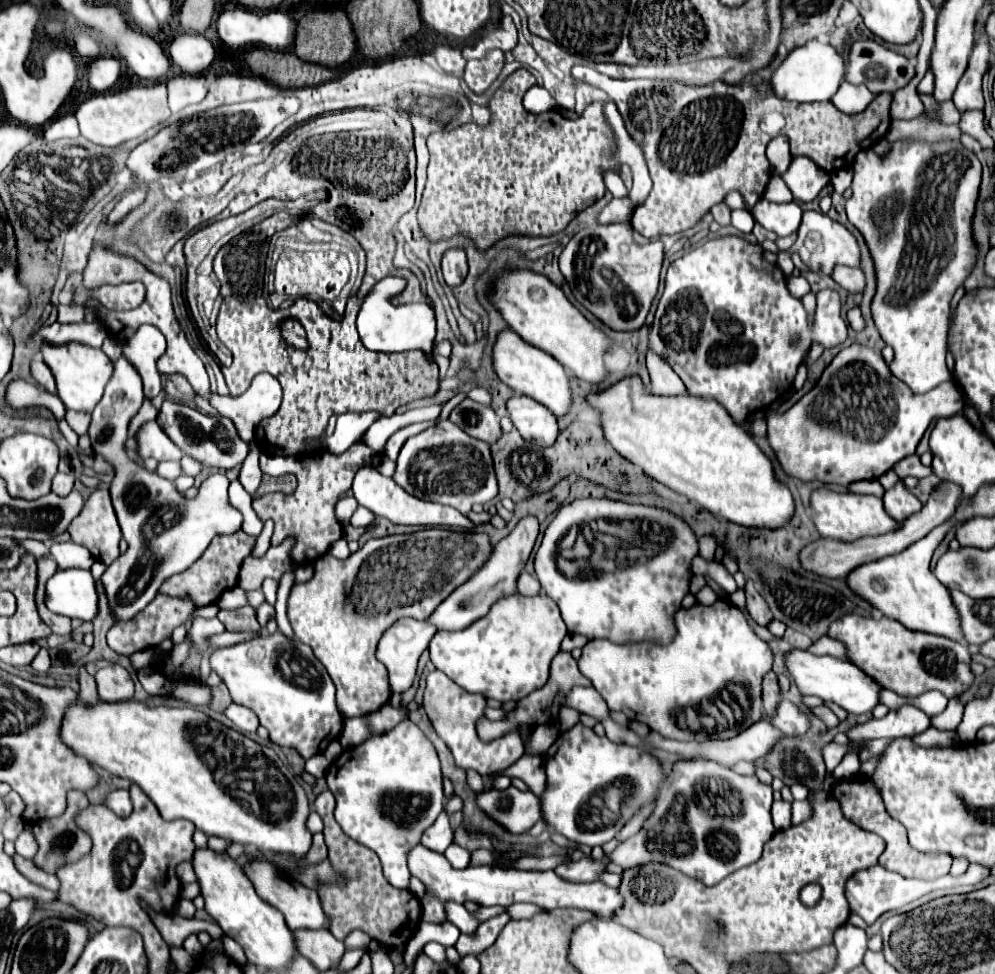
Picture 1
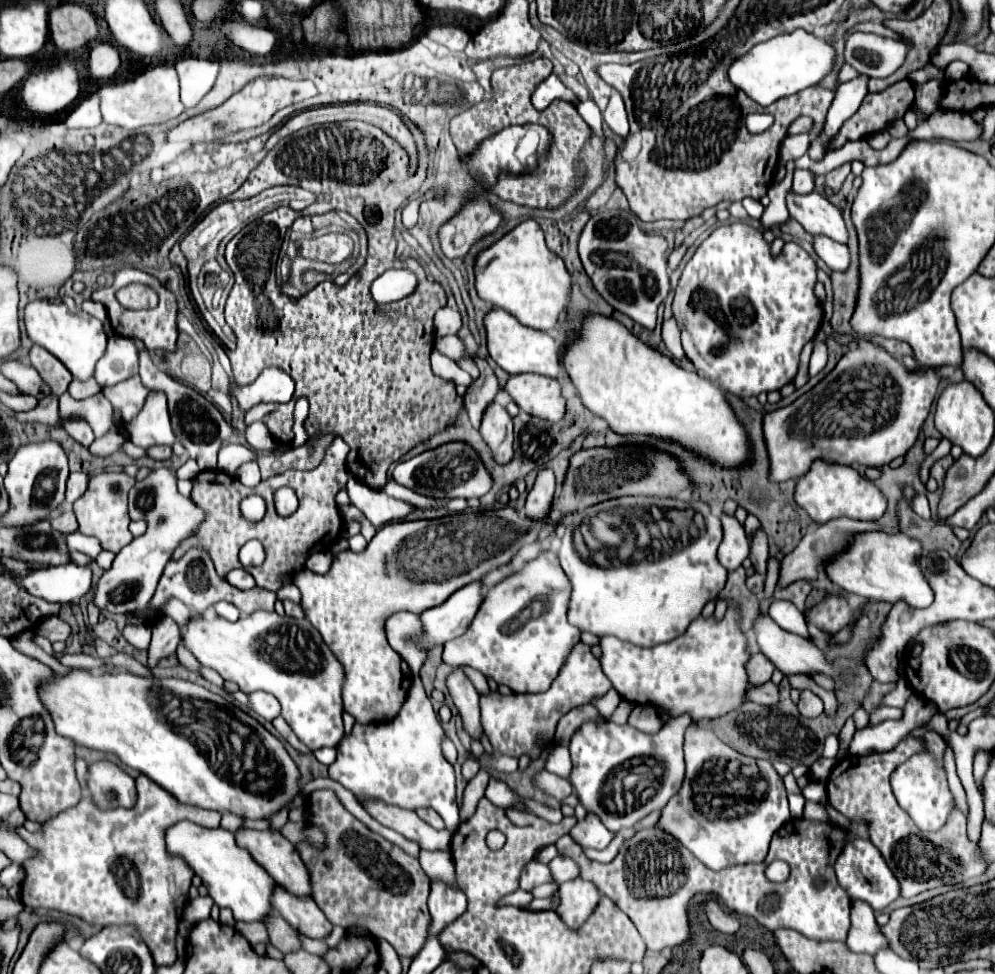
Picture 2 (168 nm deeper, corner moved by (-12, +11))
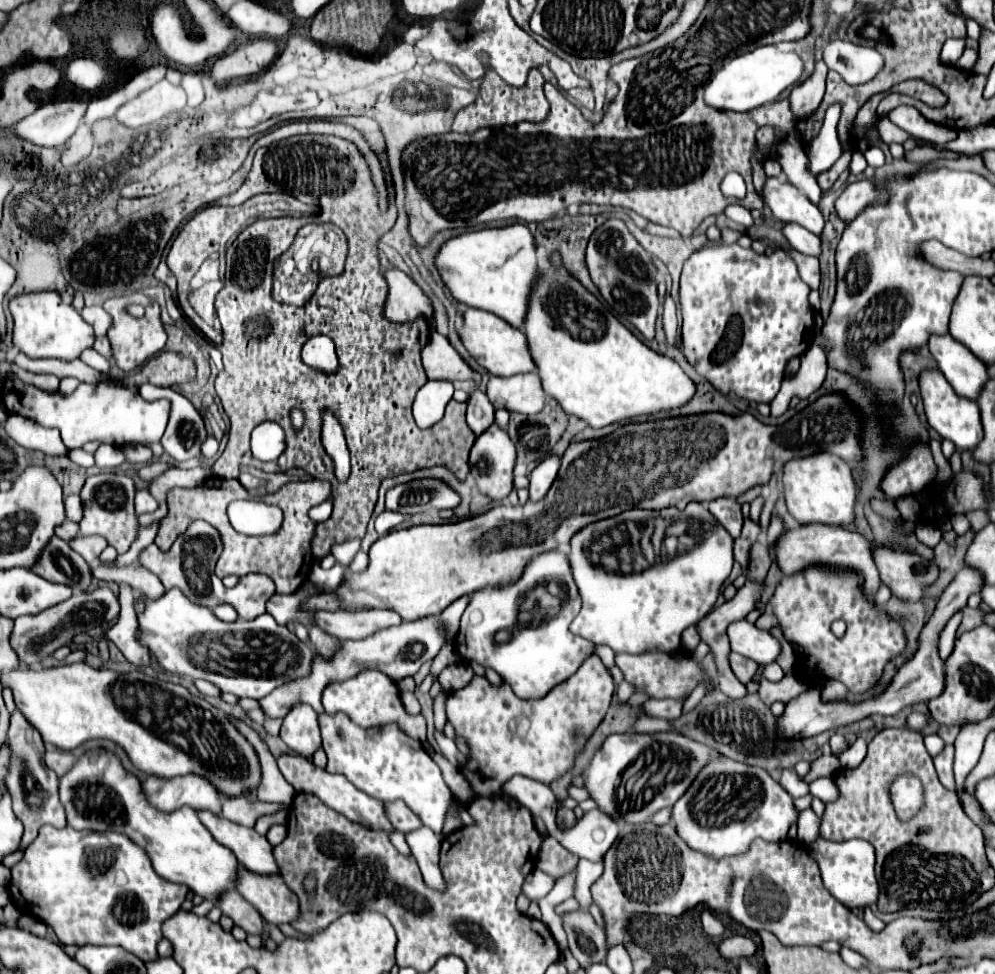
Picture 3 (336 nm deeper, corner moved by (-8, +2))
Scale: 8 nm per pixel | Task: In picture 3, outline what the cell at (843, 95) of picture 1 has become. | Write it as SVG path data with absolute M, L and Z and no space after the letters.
M840 105L828 107L820 133L814 137L814 141L806 149L808 159L810 159L810 171L814 175L830 169L842 153L842 145L836 135L838 121L840 121Z

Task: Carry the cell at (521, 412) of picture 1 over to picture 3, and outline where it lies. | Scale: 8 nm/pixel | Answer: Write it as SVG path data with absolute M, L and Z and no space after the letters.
M534 371L512 377L490 377L486 395L496 409L508 409L526 415L540 413L546 401L542 381Z

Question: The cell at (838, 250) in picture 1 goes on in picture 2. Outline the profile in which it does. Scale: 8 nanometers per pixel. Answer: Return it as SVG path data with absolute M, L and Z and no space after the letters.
M818 192L806 196L786 196L788 212L798 220L810 236L828 236L834 242L848 244L848 228L842 218L842 212Z

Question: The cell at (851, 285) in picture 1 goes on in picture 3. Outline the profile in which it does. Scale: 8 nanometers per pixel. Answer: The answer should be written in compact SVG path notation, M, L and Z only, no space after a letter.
M784 223L782 225L782 235L788 239L788 243L796 251L800 251L804 255L814 255L814 257L820 255L820 239L814 233L808 233L806 229L800 229L800 225Z

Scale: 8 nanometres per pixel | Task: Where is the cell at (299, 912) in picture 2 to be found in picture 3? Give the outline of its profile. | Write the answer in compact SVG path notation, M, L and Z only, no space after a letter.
M240 865L240 885L236 885L236 891L242 893L242 897L252 907L256 907L266 921L274 925L290 923L298 917L298 899L284 885L280 875L272 877L272 875L248 873Z

